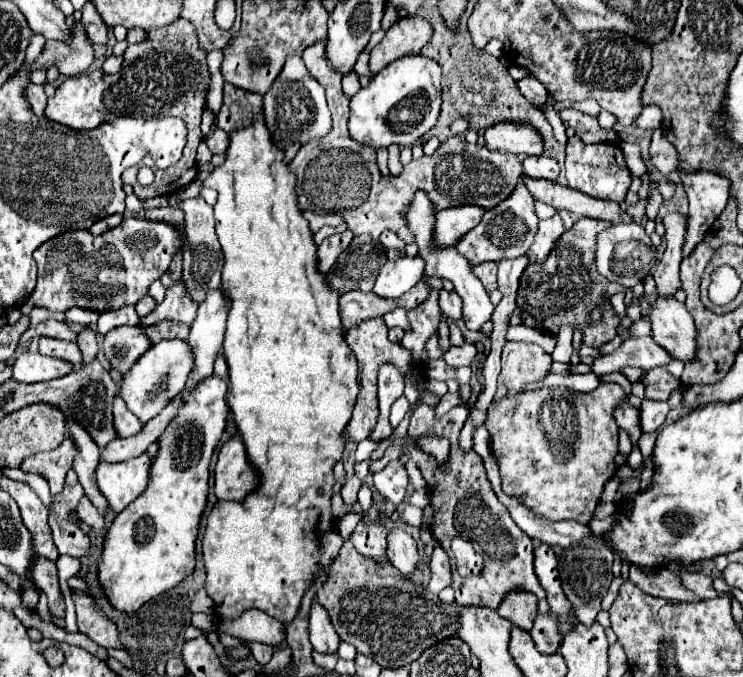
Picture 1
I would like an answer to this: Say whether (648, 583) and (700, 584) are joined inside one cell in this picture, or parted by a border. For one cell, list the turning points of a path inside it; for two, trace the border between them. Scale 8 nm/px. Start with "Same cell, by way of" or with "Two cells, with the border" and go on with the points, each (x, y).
Two cells, with the border (680, 575), (683, 586), (685, 588), (688, 588), (688, 591), (692, 591), (692, 593), (699, 595), (701, 597), (701, 600)

